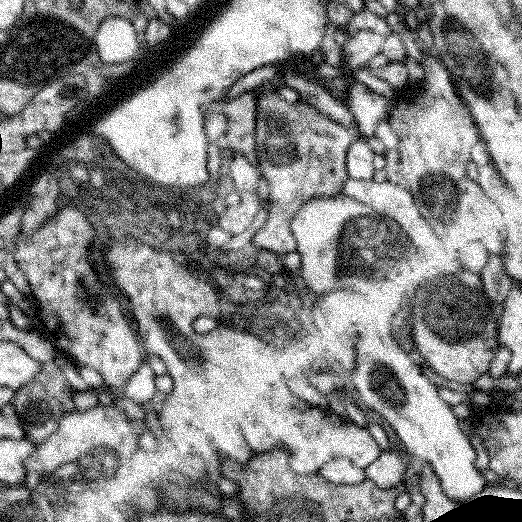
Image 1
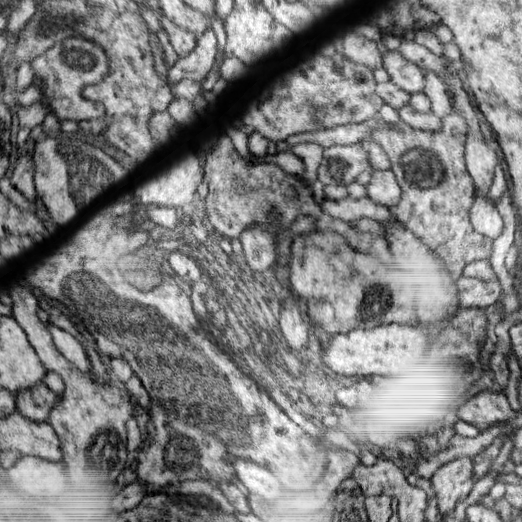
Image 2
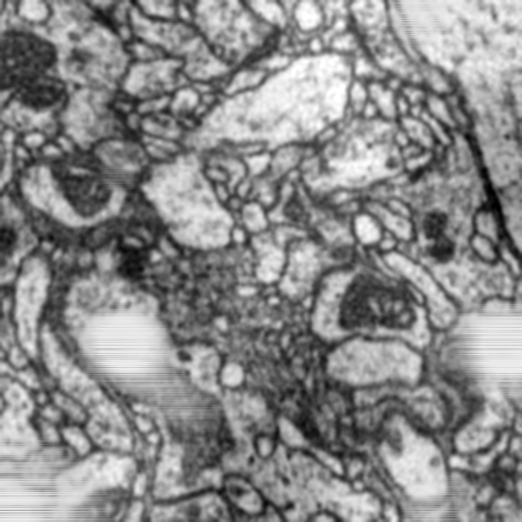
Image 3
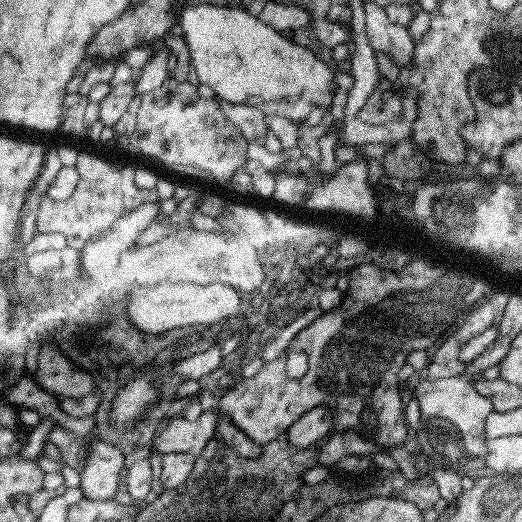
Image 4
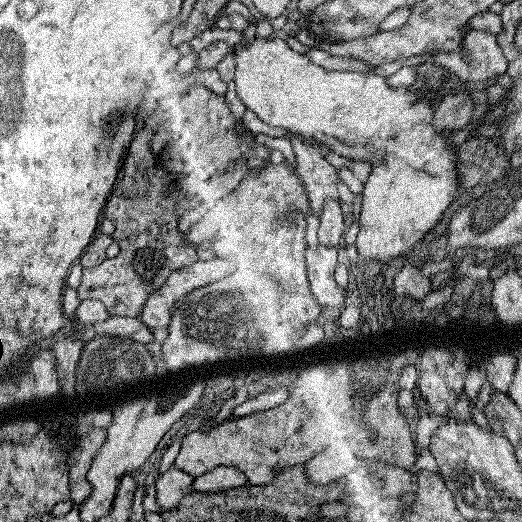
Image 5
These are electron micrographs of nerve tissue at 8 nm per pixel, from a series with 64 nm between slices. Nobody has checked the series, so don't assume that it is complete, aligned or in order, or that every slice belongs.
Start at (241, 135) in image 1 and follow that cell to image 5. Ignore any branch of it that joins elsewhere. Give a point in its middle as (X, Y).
(322, 181)

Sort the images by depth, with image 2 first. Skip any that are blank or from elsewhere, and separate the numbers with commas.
2, 4, 3, 5, 1

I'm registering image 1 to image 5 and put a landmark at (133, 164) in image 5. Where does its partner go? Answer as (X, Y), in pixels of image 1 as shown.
(448, 85)

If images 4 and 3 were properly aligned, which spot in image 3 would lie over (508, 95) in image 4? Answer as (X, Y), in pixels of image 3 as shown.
(30, 94)

